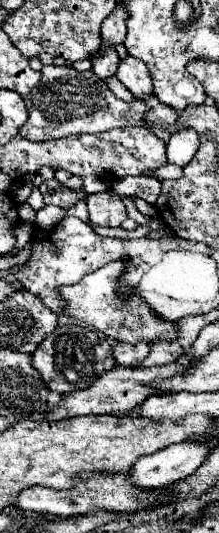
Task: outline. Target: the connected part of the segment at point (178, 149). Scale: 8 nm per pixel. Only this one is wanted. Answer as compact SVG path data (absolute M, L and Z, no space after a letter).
M184 128L178 134L172 134L170 142L166 144L168 162L172 162L176 166L186 166L194 158L198 146L200 146L200 140L198 140L196 132L190 128Z

